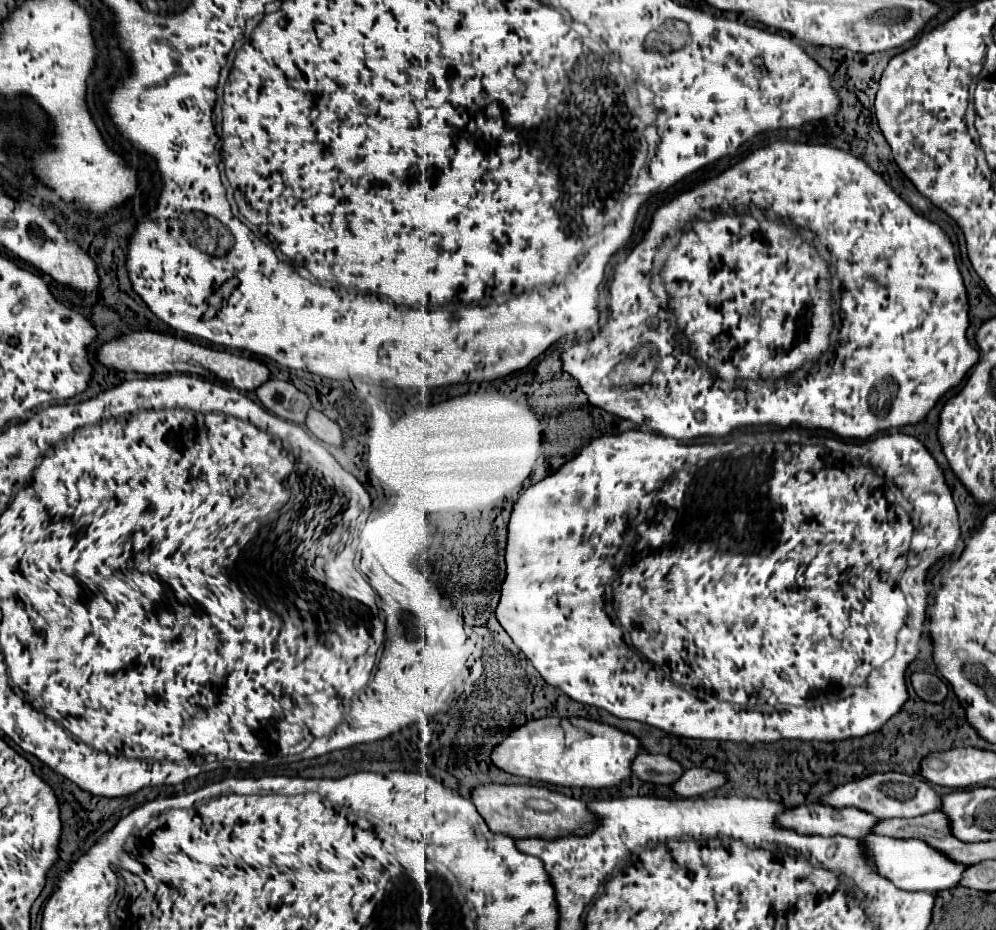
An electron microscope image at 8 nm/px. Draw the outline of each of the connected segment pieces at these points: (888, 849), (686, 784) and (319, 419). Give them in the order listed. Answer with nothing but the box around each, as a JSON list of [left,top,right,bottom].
[[862,834,968,892],[672,768,726,798],[306,408,344,448]]

